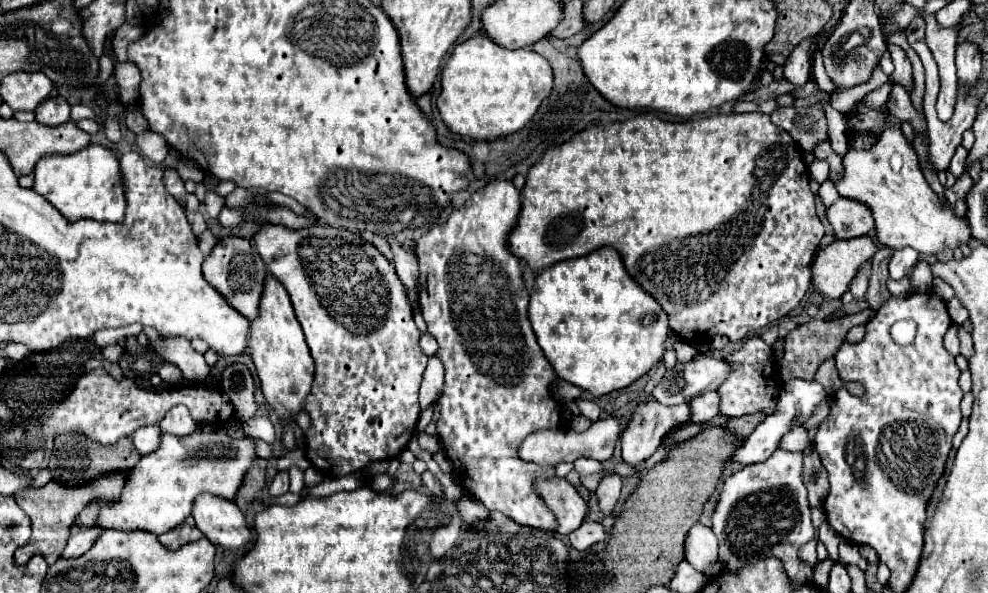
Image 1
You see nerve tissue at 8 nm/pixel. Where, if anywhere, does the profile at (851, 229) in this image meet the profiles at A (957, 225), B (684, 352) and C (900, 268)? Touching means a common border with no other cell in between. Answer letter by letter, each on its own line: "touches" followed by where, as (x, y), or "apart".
A: touches (867, 207)
B: apart
C: apart

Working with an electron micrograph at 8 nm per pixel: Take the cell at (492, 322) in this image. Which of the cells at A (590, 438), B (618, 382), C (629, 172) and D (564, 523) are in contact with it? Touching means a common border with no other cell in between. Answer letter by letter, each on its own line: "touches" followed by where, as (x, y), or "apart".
A: touches (525, 438)
B: touches (536, 339)
C: touches (511, 231)
D: touches (542, 499)

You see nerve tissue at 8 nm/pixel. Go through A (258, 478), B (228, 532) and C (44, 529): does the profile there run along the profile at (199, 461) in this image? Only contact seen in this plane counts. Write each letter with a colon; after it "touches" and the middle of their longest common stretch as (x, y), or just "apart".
A: touches (243, 476)
B: touches (211, 493)
C: touches (120, 491)

